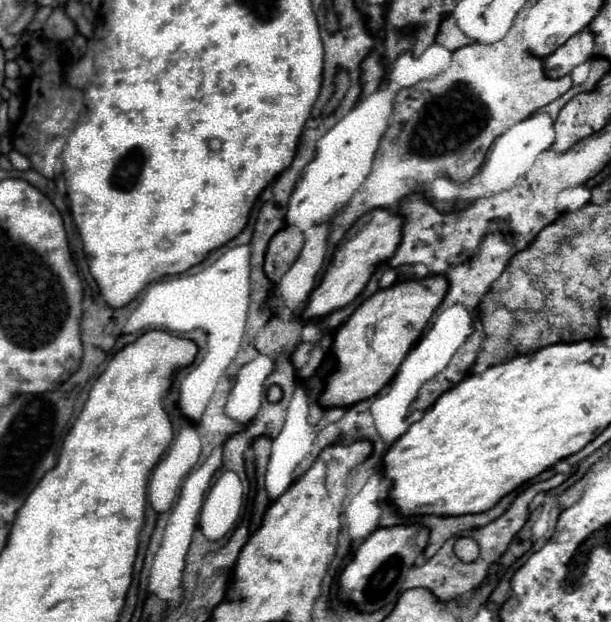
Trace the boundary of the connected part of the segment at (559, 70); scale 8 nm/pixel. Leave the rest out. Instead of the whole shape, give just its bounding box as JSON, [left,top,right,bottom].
[544,31,594,79]

